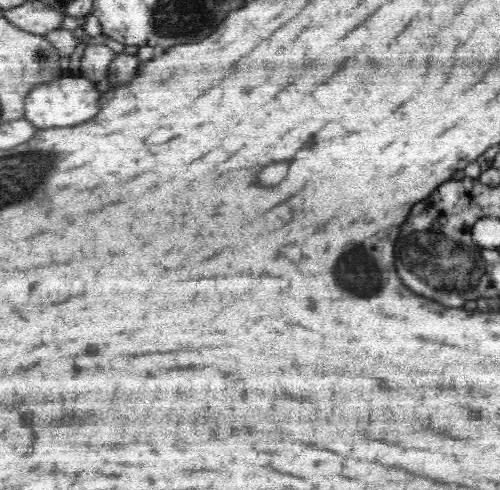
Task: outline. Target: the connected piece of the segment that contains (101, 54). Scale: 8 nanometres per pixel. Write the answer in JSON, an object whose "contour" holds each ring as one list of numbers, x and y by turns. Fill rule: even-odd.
{"contour":[[97,42,84,49,79,74,93,82,102,81,108,75,108,67,117,56,110,43]]}

